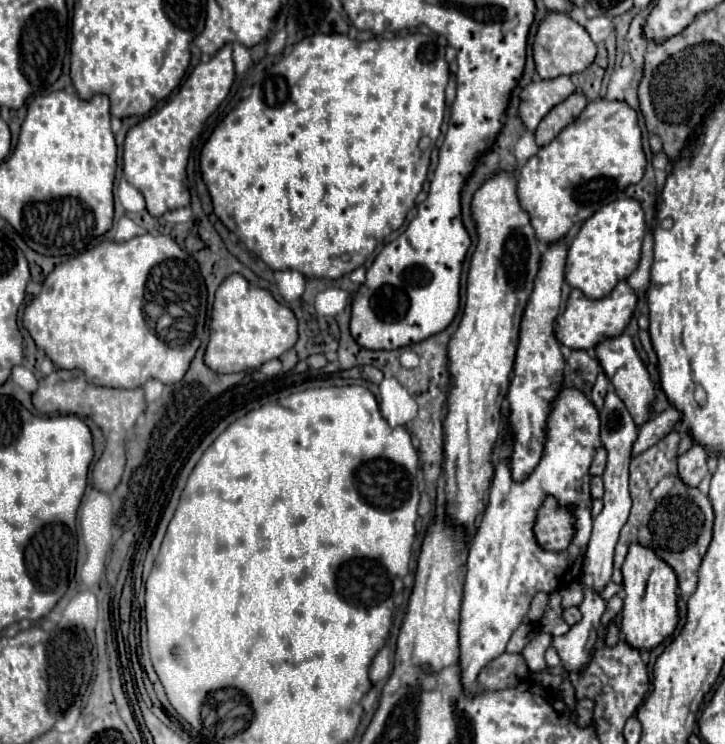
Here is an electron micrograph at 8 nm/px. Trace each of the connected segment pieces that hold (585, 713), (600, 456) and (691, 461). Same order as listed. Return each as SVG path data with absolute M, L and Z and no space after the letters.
M578 700L576 710L578 710L578 726L580 728L590 726L592 714L594 714L594 702L592 700Z
M600 448L594 456L594 462L592 462L592 468L590 468L590 474L596 476L596 474L602 474L606 468L606 448Z
M694 444L680 456L678 472L686 484L698 486L708 476L708 450L702 444Z

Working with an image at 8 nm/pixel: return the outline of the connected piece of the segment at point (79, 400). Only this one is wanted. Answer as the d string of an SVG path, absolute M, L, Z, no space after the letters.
M54 370L50 376L40 380L38 390L32 394L32 404L42 414L74 414L76 412L84 418L92 418L100 426L100 430L106 436L106 450L92 472L92 482L94 482L94 488L98 488L100 492L106 492L106 494L114 492L122 480L122 472L126 464L126 456L124 456L126 434L146 408L144 390L142 388L134 388L134 390L98 388L88 384L80 370Z

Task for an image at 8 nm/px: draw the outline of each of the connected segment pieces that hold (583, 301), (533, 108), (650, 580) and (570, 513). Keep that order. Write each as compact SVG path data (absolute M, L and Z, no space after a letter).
M620 282L608 298L600 298L600 300L590 300L590 298L586 298L582 294L582 290L572 288L570 296L566 300L566 308L558 316L556 338L564 346L568 346L572 350L596 348L602 340L616 338L616 336L620 336L626 330L626 326L630 324L630 316L632 316L634 308L636 308L636 302L638 302L638 296L628 286L628 282Z
M558 76L554 80L540 80L528 84L520 94L520 116L524 126L530 132L534 132L540 120L574 92L576 86L568 76Z
M632 544L630 552L626 556L626 562L622 566L624 574L624 608L622 608L622 634L624 640L632 646L638 648L640 652L644 650L654 650L660 646L668 636L674 634L678 626L678 602L676 602L676 574L674 570L662 562L650 548Z
M548 496L538 512L534 532L544 550L564 552L570 546L570 536L574 536L574 510L558 508L558 500Z

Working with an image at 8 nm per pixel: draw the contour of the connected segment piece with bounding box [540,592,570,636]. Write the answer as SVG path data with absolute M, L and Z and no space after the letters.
M558 592L550 594L550 604L544 612L544 616L540 618L540 626L544 632L550 632L552 636L560 636L564 632L568 632L568 624L562 620L562 596Z

